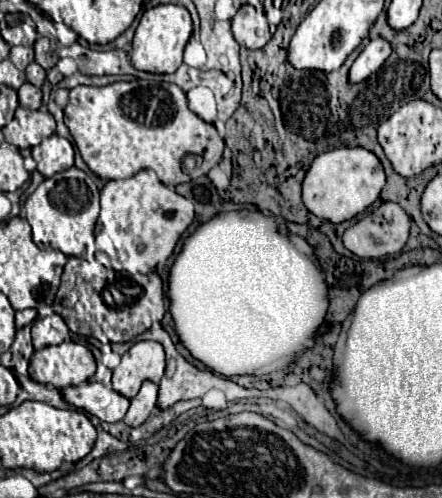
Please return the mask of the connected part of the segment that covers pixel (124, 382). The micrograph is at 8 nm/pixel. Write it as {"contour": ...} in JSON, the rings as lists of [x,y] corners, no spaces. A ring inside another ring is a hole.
{"contour":[[[137,341],[113,371],[113,389],[131,399],[143,381],[159,383],[165,373],[165,351],[157,341]]]}

